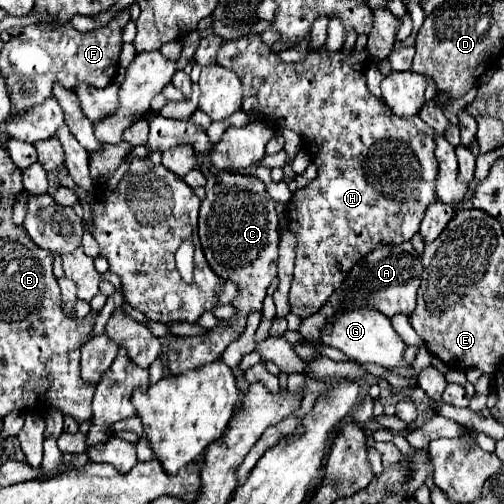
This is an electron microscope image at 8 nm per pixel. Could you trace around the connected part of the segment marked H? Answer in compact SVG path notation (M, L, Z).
M251 33L247 37L241 37L241 39L235 39L235 41L227 41L219 47L219 55L217 55L217 61L221 67L227 67L231 71L235 71L243 83L243 107L241 111L245 111L251 119L249 123L257 123L257 121L263 121L267 123L269 127L273 129L291 129L295 131L301 141L303 141L303 147L311 147L309 153L311 153L311 159L317 167L317 177L301 187L289 201L287 205L287 213L289 213L289 229L297 235L297 247L295 247L295 273L293 273L293 283L291 283L291 295L289 295L289 301L291 301L291 313L295 313L297 317L305 319L313 313L317 313L321 309L321 305L333 295L335 289L341 287L341 283L345 281L347 273L353 269L353 265L357 261L361 261L363 257L367 257L371 251L375 251L379 245L401 245L405 241L409 241L417 231L419 231L419 223L425 215L425 209L435 201L435 191L433 191L433 181L437 177L437 159L433 155L433 129L421 121L419 115L415 117L395 117L389 107L377 99L375 95L369 93L368 88L366 87L365 82L365 72L366 68L364 65L361 65L361 57L367 57L367 49L363 51L351 51L351 53L343 53L343 51L337 51L337 53L329 53L323 47L319 47L317 51L313 47L307 47L307 55L297 61L297 63L283 63L277 53L273 53L271 47L267 47L261 39L259 33Z

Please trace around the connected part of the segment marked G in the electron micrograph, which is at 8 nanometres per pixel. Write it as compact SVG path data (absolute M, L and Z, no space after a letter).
M365 307L365 309L347 309L339 311L331 323L325 325L321 341L329 347L341 349L349 359L357 363L377 363L387 369L399 369L403 367L403 349L405 343L391 327L391 321L381 315L377 309Z

